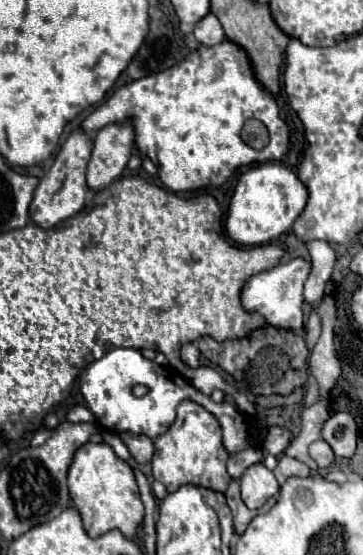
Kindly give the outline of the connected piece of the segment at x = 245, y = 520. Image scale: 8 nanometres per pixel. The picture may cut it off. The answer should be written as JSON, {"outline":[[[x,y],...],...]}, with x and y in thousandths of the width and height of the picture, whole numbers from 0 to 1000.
{"outline":[[[636,867],[620,895],[625,895],[625,906],[631,906],[636,921],[642,921],[647,957],[653,957],[653,964],[664,964],[675,957],[675,950],[691,942],[691,935],[708,928],[708,921],[691,921],[691,917],[675,914],[675,906],[669,906],[669,899],[658,892],[658,867]]]}

